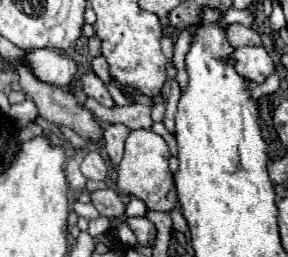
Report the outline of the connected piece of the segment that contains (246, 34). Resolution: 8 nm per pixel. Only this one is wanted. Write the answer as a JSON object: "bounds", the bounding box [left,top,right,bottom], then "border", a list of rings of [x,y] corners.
{"bounds":[226,24,262,48],"border":[[[232,24],[232,32],[228,30],[226,36],[228,36],[228,42],[230,42],[234,48],[240,48],[240,46],[246,46],[246,44],[250,44],[250,46],[262,44],[260,36],[258,36],[252,28],[246,28],[246,26],[242,26],[242,24]]]}

